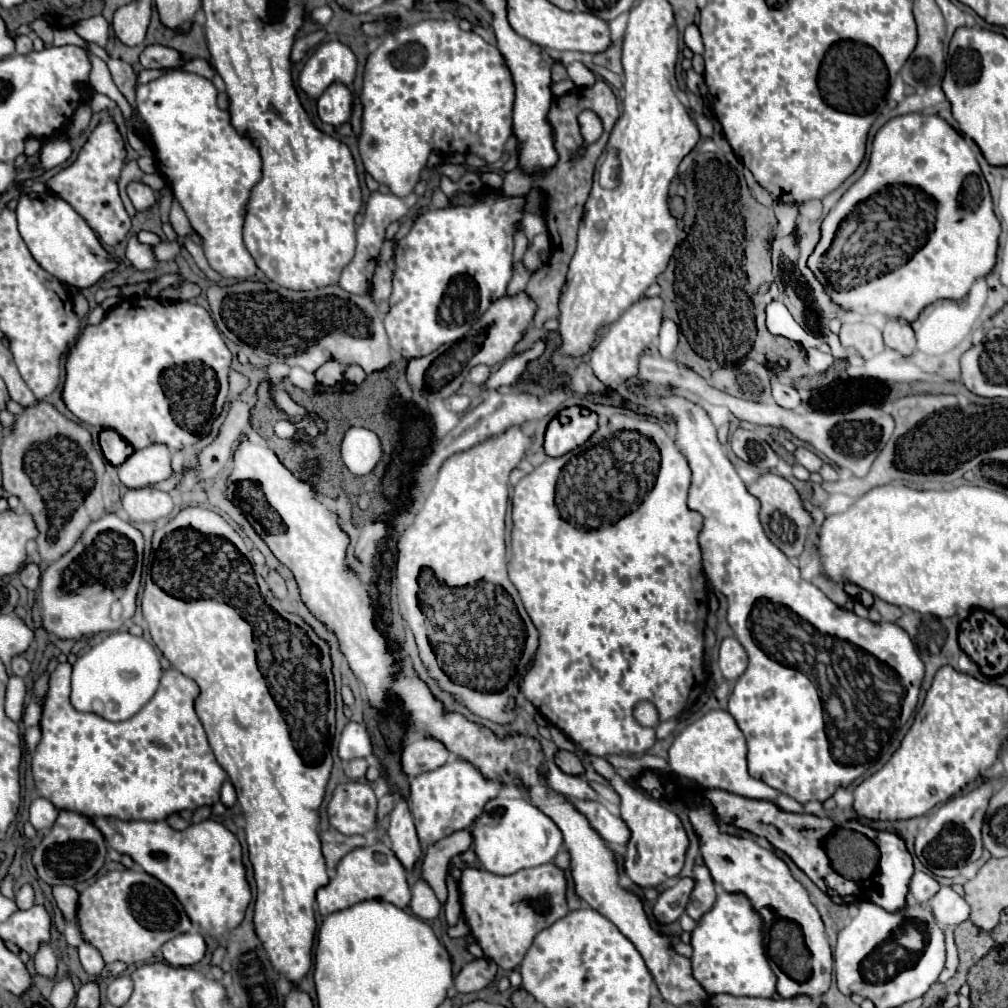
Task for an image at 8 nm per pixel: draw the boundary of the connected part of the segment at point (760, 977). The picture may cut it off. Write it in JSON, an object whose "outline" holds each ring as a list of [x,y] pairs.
{"outline":[[[720,891],[714,907],[696,921],[696,929],[692,931],[690,945],[692,945],[692,975],[710,995],[728,993],[728,995],[744,995],[744,997],[772,997],[776,993],[776,975],[772,973],[764,951],[762,917],[752,909],[752,903],[746,895]]]}

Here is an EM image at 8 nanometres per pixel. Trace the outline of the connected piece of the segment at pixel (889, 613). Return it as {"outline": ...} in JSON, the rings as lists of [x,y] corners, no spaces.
{"outline":[[[876,599],[876,601],[874,601],[874,607],[880,611],[882,619],[886,619],[886,621],[892,621],[892,623],[894,623],[898,617],[902,617],[902,609],[900,609],[900,607],[890,605],[890,603],[882,601],[882,599]]]}

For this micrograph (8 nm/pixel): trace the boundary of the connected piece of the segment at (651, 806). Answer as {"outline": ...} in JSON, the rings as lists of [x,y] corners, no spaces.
{"outline":[[[584,755],[584,761],[588,761],[600,775],[610,779],[610,785],[622,799],[622,819],[630,829],[630,841],[626,843],[624,871],[632,879],[632,883],[646,889],[646,887],[660,887],[666,881],[664,875],[676,877],[684,865],[684,853],[688,849],[686,831],[684,831],[680,819],[676,817],[676,813],[672,813],[670,809],[662,807],[656,801],[646,799],[642,795],[642,791],[638,787],[630,785],[628,781],[624,781],[606,759]]]}

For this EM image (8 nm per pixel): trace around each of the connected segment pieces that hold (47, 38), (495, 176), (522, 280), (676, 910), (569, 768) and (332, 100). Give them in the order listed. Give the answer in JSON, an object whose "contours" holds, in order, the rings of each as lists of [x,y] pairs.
{"contours":[[[[36,19],[36,21],[30,23],[30,29],[32,29],[32,33],[38,35],[44,43],[52,43],[52,27],[50,27],[46,21]]],[[[488,172],[480,175],[482,182],[493,190],[501,190],[503,186],[503,178],[499,173]]],[[[520,261],[520,263],[516,265],[516,269],[514,269],[514,277],[512,277],[510,285],[508,285],[508,295],[516,295],[516,293],[524,291],[526,285],[528,285],[530,275],[532,275],[532,271],[528,271],[528,269],[524,267],[524,263]]],[[[680,879],[674,887],[662,891],[652,909],[654,917],[664,923],[674,923],[684,913],[692,889],[694,889],[692,879]]],[[[560,749],[556,753],[556,765],[564,773],[568,773],[568,775],[580,775],[580,773],[584,773],[584,767],[582,767],[582,761],[578,759],[578,755],[570,753],[570,751],[564,751],[564,749]]],[[[332,83],[318,99],[318,115],[324,123],[340,127],[352,113],[352,93],[344,83]]]]}

